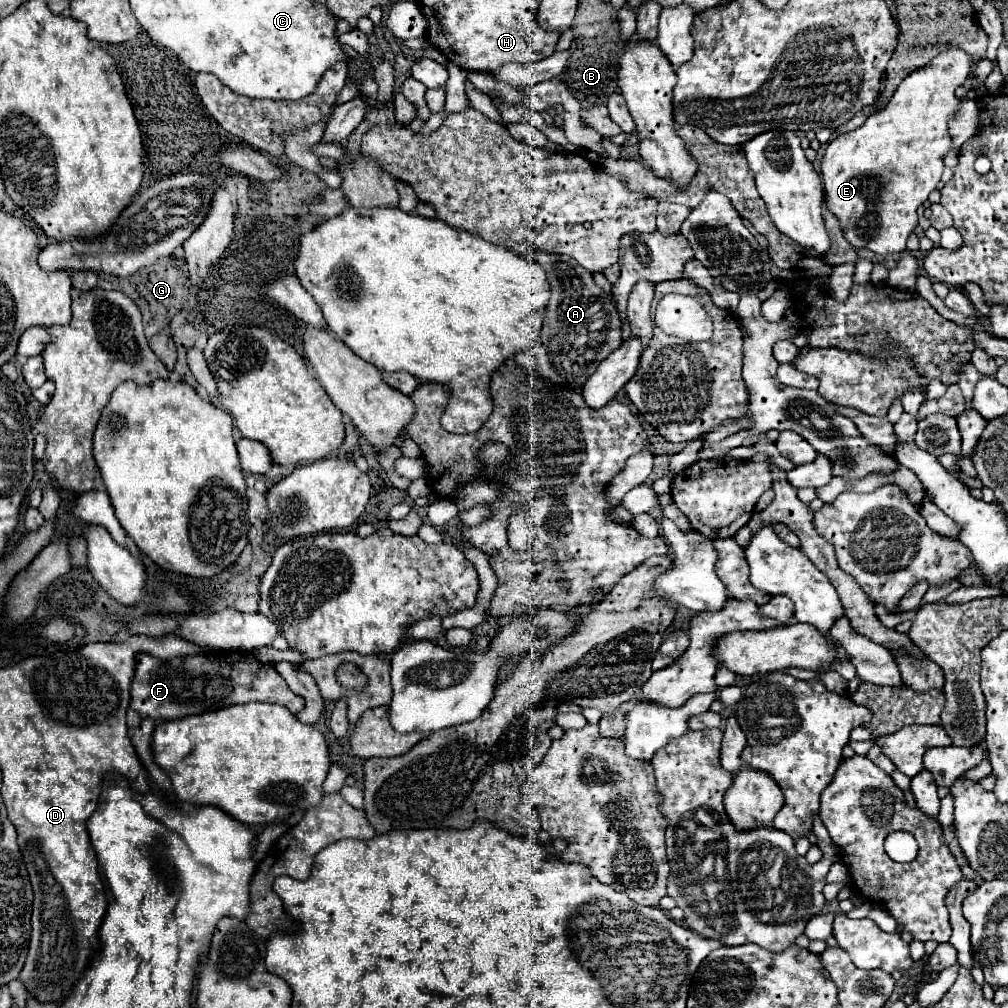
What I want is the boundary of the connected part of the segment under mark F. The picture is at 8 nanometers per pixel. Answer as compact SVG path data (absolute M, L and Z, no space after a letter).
M136 653L134 679L130 685L130 707L140 717L150 719L180 719L196 713L208 713L236 703L266 701L288 707L290 713L304 709L304 699L296 695L272 663L248 659L218 659L218 655L186 655L172 659L158 659L148 653Z

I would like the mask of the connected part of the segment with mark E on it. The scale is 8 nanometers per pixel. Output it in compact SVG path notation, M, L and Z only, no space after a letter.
M948 49L934 57L930 65L910 73L896 89L890 103L870 115L866 123L850 133L838 135L830 145L826 145L820 173L826 191L826 207L842 225L844 237L850 245L860 247L860 239L864 239L864 247L878 255L892 255L906 249L906 239L918 225L916 209L928 199L928 195L936 189L944 163L942 155L952 147L948 121L954 117L960 99L954 95L956 87L964 85L970 79L974 63L960 49Z

